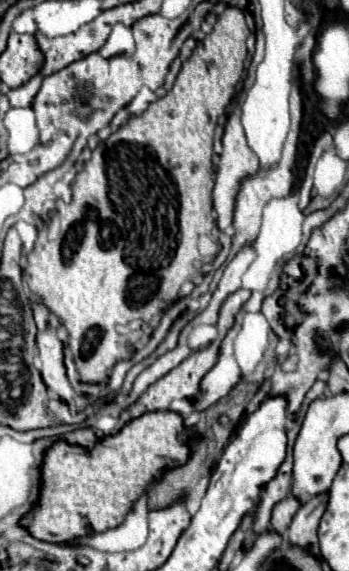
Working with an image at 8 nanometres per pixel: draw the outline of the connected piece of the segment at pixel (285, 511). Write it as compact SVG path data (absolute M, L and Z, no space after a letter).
M286 496L280 504L276 504L272 510L272 530L282 536L288 530L298 508L300 508L300 502L292 496Z

